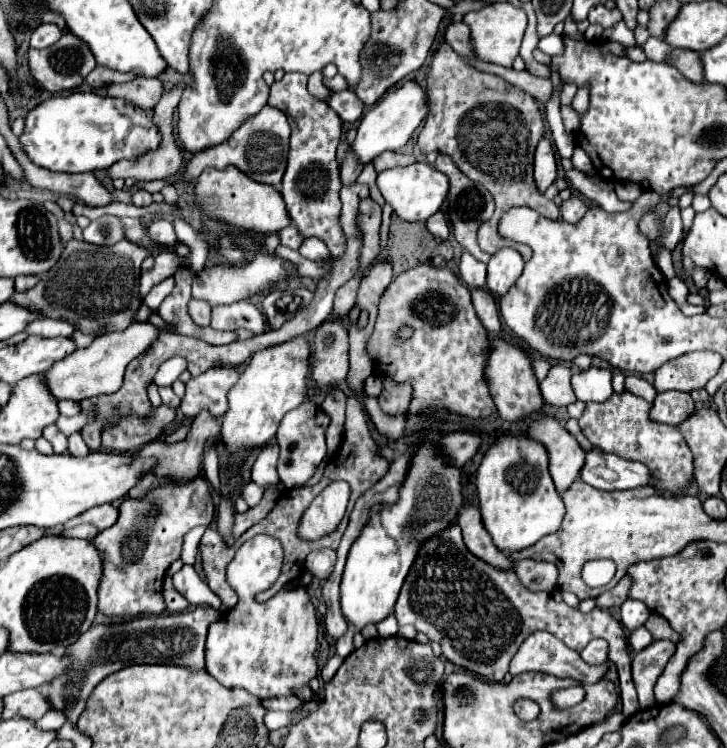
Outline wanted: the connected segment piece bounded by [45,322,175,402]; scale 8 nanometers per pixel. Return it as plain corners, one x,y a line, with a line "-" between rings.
133,322
123,332
109,332
103,336
97,336
91,346
75,350
75,354
63,358
63,362
55,362
55,366
45,374
45,380
47,380
47,386
51,388
51,394
57,400
69,398
69,400
81,402
83,398
93,398
99,394
117,392
123,382
123,374
125,374
127,364
133,358
145,354
163,330
173,332
175,326
159,328
151,322

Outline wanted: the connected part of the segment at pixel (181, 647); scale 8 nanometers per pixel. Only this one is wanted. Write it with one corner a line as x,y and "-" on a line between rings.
199,606
185,610
183,614
143,616
121,624
91,626
83,636
79,636
75,646
67,648
73,668
51,684
49,698
53,708
63,710
69,716
69,722
75,724
85,708
91,690
109,674
133,664
175,664
193,670
205,668
205,636
215,618
219,618
219,612
215,608

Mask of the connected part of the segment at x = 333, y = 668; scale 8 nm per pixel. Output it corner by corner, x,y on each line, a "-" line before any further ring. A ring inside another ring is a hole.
334,655
333,657
321,669
320,674
324,682
329,682
343,663
343,659
340,656

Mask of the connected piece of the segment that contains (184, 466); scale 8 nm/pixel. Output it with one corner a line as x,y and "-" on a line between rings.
199,414
193,420
193,428
183,442
177,442
177,444
165,444
165,442
145,444
137,454
159,458
159,466
157,466
155,474
147,474
147,478
143,478
143,482
139,482
139,486
135,486
135,490
131,490
129,498
145,498
151,490
155,490
159,486
169,486
169,484
179,486
179,484
185,484
185,482
189,484
191,480
195,480
201,474
201,458
203,458
205,444
211,436
219,436
219,430
221,430
221,426
213,420
213,416

